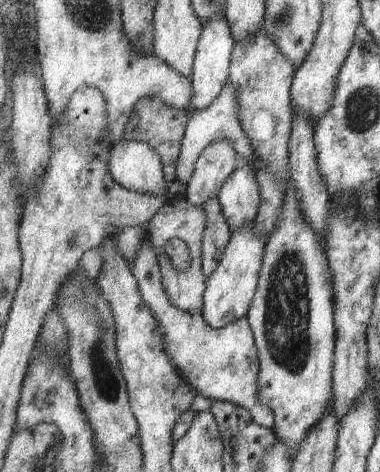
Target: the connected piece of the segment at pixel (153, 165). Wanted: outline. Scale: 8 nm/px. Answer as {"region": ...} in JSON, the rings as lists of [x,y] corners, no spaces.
{"region":[[[125,141],[111,150],[111,176],[121,186],[146,195],[165,196],[168,180],[158,152],[147,143]]]}

